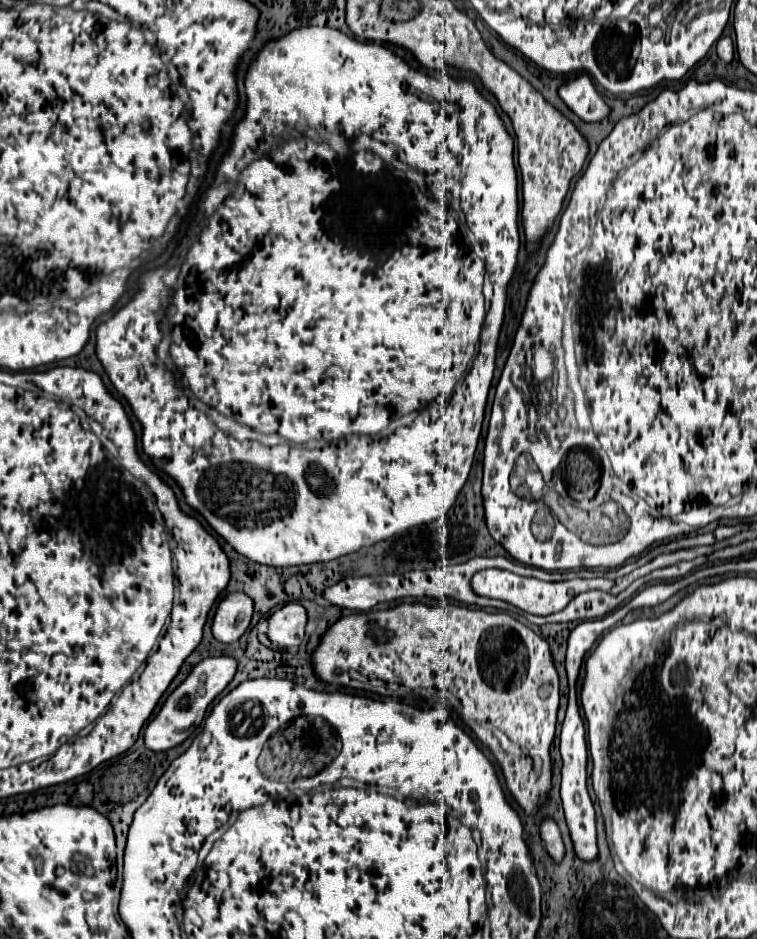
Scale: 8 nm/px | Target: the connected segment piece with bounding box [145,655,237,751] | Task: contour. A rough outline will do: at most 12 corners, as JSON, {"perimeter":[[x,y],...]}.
{"perimeter":[[209,657],[145,729],[151,751],[183,743],[229,685],[233,657]]}

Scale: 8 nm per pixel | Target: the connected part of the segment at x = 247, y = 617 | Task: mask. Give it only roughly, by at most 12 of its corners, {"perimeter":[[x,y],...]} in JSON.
{"perimeter":[[227,593],[213,617],[213,637],[237,641],[249,627],[253,601]]}

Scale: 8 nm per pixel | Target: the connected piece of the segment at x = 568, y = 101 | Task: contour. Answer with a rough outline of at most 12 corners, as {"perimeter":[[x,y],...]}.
{"perimeter":[[587,75],[565,81],[559,97],[583,121],[601,121],[609,107]]}

